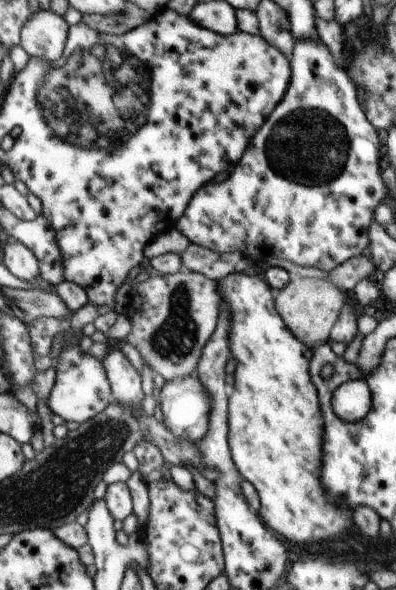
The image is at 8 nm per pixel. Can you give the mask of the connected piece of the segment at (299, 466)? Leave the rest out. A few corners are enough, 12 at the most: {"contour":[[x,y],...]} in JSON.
{"contour":[[259,275],[218,282],[231,314],[230,450],[259,516],[295,544],[351,512],[319,486],[312,347]]}

